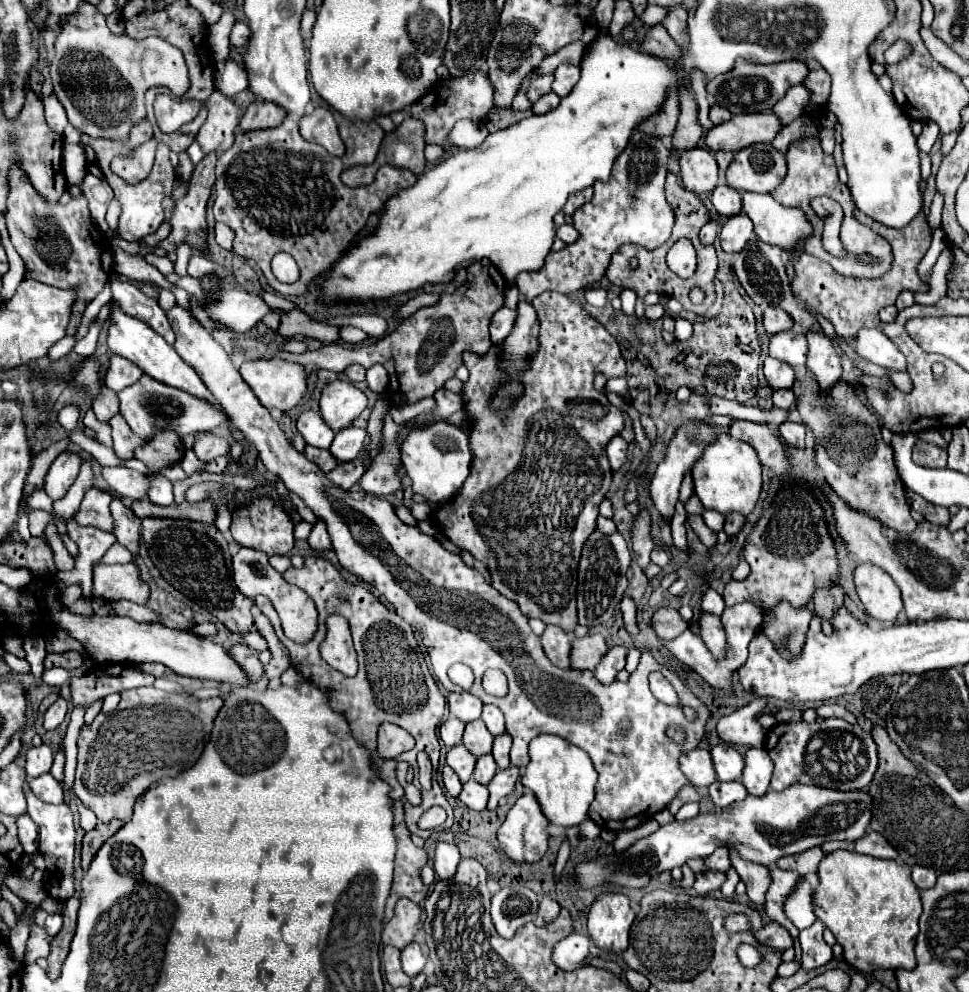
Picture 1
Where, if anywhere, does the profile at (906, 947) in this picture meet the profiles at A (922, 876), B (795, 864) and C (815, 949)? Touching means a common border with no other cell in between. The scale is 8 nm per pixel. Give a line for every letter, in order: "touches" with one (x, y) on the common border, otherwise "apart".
A: touches (914, 881)
B: touches (819, 862)
C: touches (822, 922)

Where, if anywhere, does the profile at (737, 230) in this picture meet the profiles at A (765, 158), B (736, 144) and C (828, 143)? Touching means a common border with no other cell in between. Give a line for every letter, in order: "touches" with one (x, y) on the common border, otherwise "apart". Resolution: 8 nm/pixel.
A: apart
B: apart
C: apart

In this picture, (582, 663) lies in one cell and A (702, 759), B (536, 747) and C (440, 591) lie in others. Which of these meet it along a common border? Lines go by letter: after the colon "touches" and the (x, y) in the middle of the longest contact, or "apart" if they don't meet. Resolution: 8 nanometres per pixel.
A: apart
B: apart
C: touches (582, 670)

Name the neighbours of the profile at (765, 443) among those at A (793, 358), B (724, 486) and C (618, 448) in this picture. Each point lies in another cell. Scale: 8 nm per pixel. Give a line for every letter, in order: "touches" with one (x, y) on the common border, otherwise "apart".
A: apart
B: touches (748, 444)
C: apart

